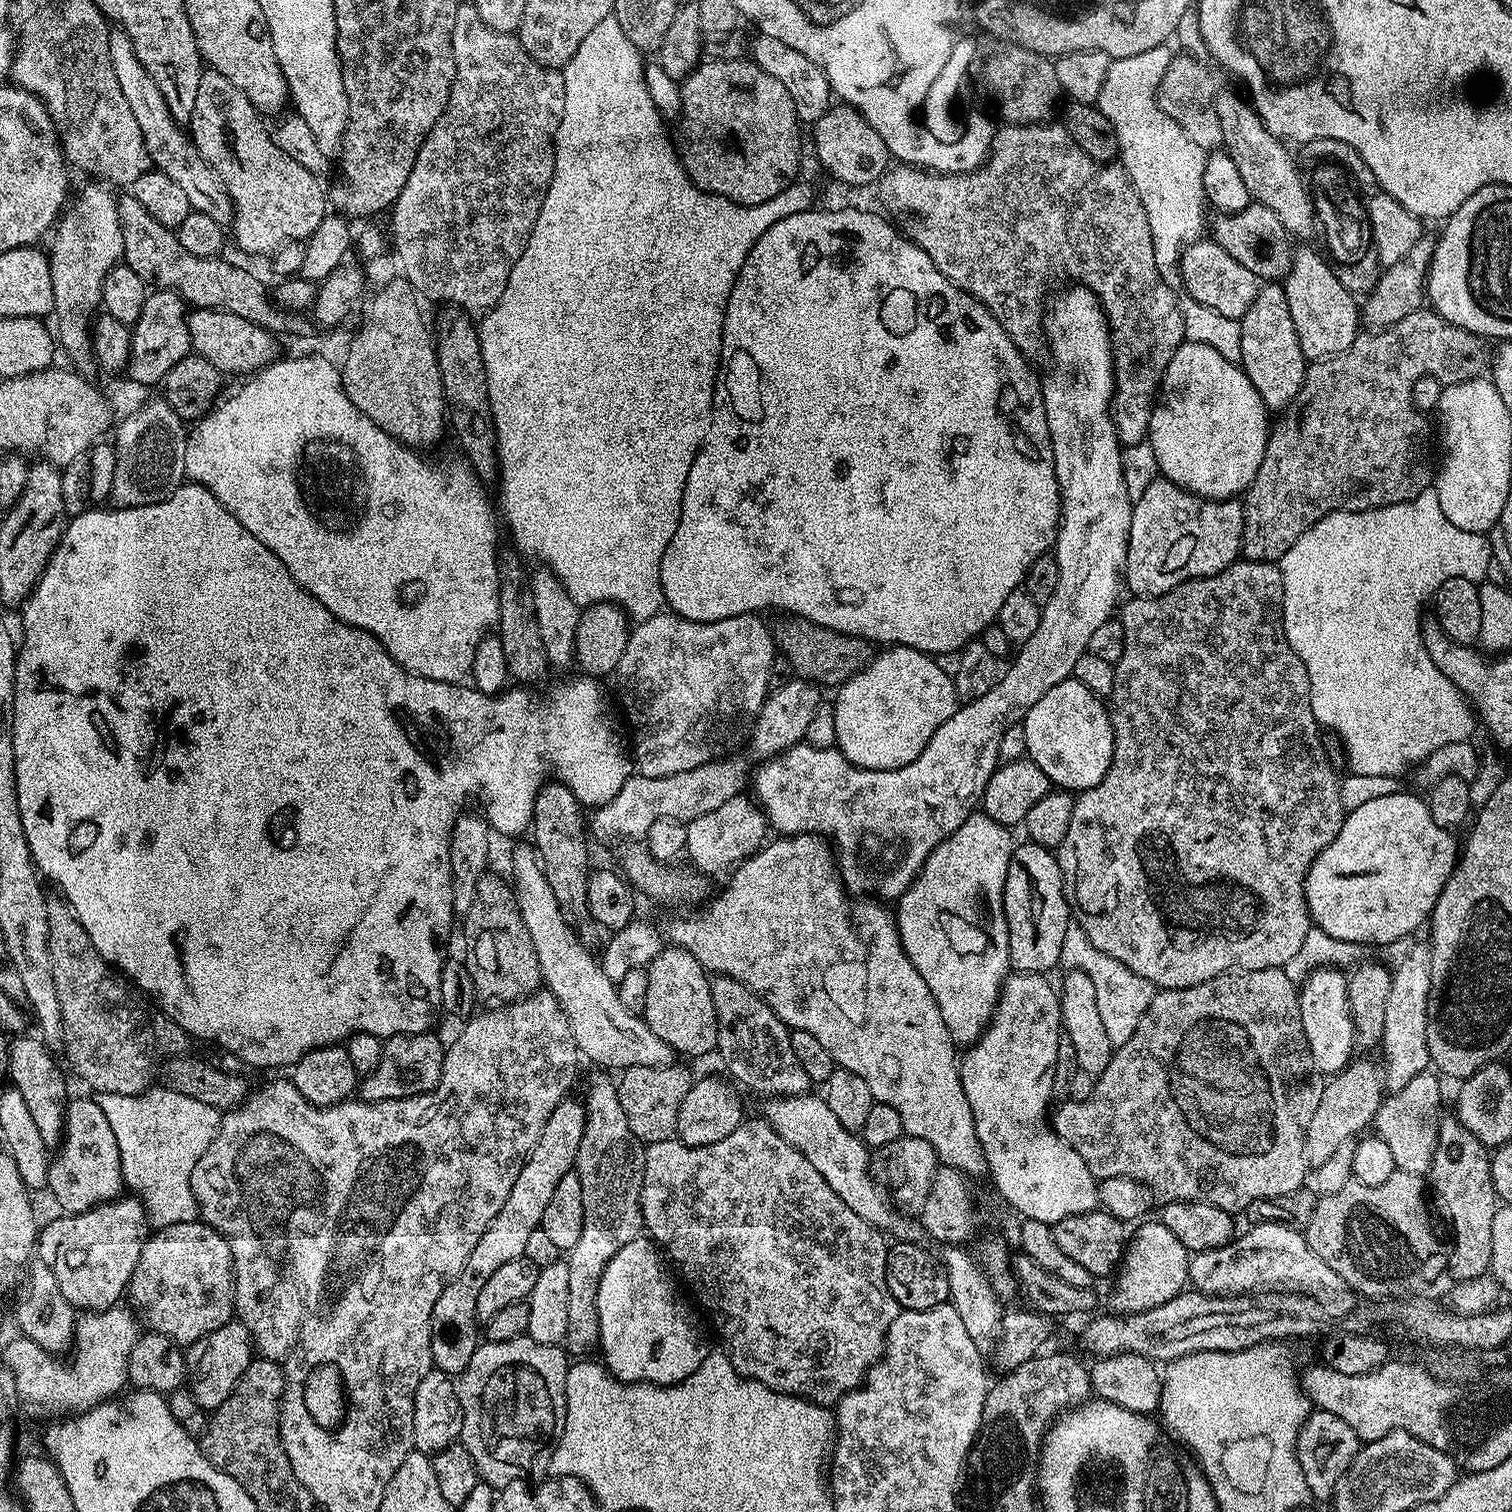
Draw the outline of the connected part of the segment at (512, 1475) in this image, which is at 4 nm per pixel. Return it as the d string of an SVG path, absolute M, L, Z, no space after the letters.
M527 1334L518 1338L510 1338L510 1342L488 1340L487 1342L477 1343L474 1358L470 1358L470 1366L466 1366L466 1370L460 1373L456 1384L458 1402L461 1403L462 1410L462 1430L458 1440L459 1443L464 1445L466 1454L470 1454L470 1458L476 1467L477 1477L483 1483L485 1480L493 1490L510 1486L516 1480L539 1482L549 1475L550 1458L562 1438L562 1430L566 1422L566 1374L568 1373L569 1363L569 1353L560 1344L539 1344L534 1342L534 1338L530 1338Z

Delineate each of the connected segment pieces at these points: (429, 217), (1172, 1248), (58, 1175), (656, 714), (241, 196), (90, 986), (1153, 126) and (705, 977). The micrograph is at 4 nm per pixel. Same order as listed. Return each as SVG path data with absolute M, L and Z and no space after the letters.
M470 2L460 3L454 14L452 45L454 46L454 82L450 90L448 105L442 118L438 118L438 122L422 142L422 146L414 158L414 170L410 170L410 178L406 178L406 186L402 186L402 194L398 194L396 203L390 209L390 215L392 215L390 244L392 248L396 247L396 260L400 263L401 270L404 271L403 279L411 291L421 297L429 296L432 300L444 300L440 302L447 302L473 317L480 318L502 298L502 290L506 290L510 270L514 270L514 262L518 262L522 250L526 250L526 242L530 238L530 234L534 230L534 222L542 210L542 202L546 198L546 190L550 186L554 174L556 131L564 113L566 90L564 89L563 71L547 68L534 62L534 58L530 58L530 54L526 54L519 35L499 32L486 26L486 22L482 22L482 14L478 14L478 10L474 10L474 6Z
M1162 1220L1143 1221L1134 1238L1129 1239L1124 1258L1117 1269L1110 1294L1111 1311L1117 1315L1142 1313L1179 1296L1189 1283L1190 1253Z
M80 1096L77 1100L76 1097L69 1099L64 1109L64 1139L58 1151L51 1157L46 1188L47 1191L52 1191L52 1196L60 1207L59 1211L64 1214L85 1212L94 1206L105 1204L107 1200L117 1199L125 1191L122 1162L118 1144L114 1139L114 1130L110 1130L110 1122L107 1121L106 1114L102 1114L102 1106L98 1106L95 1098L88 1097L87 1100L86 1097Z
M661 614L652 616L648 620L639 621L629 631L628 641L625 644L625 653L622 654L614 671L614 679L620 687L620 704L624 707L624 712L628 715L630 723L636 727L636 748L634 744L634 764L638 769L639 775L658 778L659 776L672 776L676 772L686 772L694 770L703 764L711 764L713 760L721 755L724 748L724 740L743 741L749 735L750 729L755 725L756 718L768 698L771 664L778 655L778 649L773 633L770 628L760 621L759 615L735 616L734 618L722 618L715 620L712 624L700 624L696 620L687 620L675 614Z
M211 70L201 75L190 135L230 194L234 209L230 232L236 235L237 246L256 256L271 253L289 240L307 241L326 214L326 188L320 185L321 177L283 152L263 119L230 78Z
M55 899L47 901L46 922L54 990L58 994L58 1006L62 1008L62 1052L68 1055L67 1067L72 1067L77 1078L85 1080L92 1087L93 1093L138 1096L142 1092L147 1092L154 1084L152 1075L155 1072L157 1075L164 1061L172 1059L173 1056L185 1055L189 1051L190 1037L182 1030L182 1026L168 1019L166 1013L154 1010L145 993L133 987L117 969L102 958L102 954L98 954L94 942L90 942L90 934L82 930L72 909L63 899Z
M1159 44L1154 46L1154 50L1142 50L1142 54L1112 60L1108 66L1106 82L1102 82L1098 106L1118 134L1119 163L1128 173L1146 210L1158 274L1162 274L1171 288L1179 289L1180 254L1206 232L1206 201L1202 186L1206 149L1198 146L1194 138L1184 133L1182 126L1167 116L1156 101L1162 74L1166 74L1174 55L1173 49L1170 49L1168 44Z
M665 946L648 965L650 983L646 989L644 1020L670 1046L673 1053L684 1056L704 1056L716 1052L718 1022L714 1014L714 998L709 973L686 950Z

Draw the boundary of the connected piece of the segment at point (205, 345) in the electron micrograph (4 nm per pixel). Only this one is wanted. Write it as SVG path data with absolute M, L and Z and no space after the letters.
M196 308L189 311L187 317L192 352L206 358L206 362L213 364L221 374L228 372L255 374L277 359L277 337L267 328L258 326L246 318L238 318L238 314L230 314L217 308Z

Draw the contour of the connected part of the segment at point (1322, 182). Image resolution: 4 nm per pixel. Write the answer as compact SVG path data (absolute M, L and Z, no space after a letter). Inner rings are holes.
M1332 161L1315 165L1310 186L1317 221L1322 229L1322 236L1330 250L1329 257L1337 265L1354 264L1365 261L1372 250L1372 227L1370 226L1367 207L1355 195L1347 173Z

